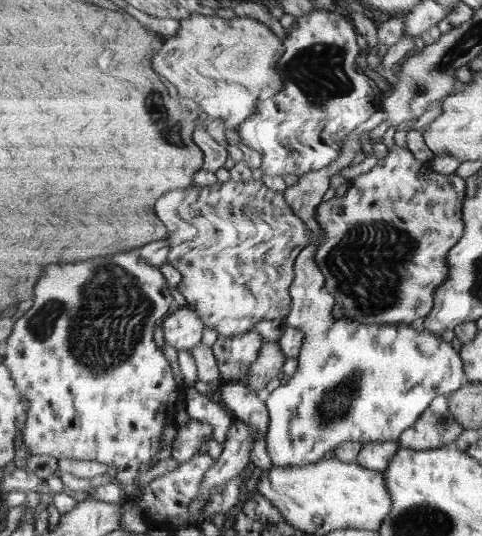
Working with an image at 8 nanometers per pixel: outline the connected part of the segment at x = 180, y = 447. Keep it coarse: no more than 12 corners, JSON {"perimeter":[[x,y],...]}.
{"perimeter":[[195,419],[177,428],[171,458],[189,462],[213,436]]}

